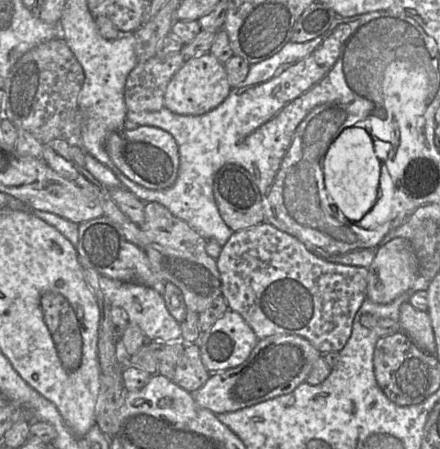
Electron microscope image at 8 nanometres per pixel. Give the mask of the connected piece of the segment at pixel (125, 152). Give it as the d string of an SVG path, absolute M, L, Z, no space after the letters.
M128 121L125 128L110 133L105 149L117 168L131 181L152 190L166 189L175 182L179 169L179 151L167 131L151 126L139 126Z

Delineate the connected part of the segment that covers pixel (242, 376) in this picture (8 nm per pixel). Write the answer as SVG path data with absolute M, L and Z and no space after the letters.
M276 334L259 340L242 364L211 373L202 387L190 393L199 406L216 415L236 411L293 392L306 382L314 363L321 357L323 353L307 339L292 334Z

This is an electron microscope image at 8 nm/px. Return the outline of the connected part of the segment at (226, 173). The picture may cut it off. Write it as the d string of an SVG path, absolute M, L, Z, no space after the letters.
M225 164L215 174L213 196L219 214L233 231L264 222L261 195L254 177L237 164Z

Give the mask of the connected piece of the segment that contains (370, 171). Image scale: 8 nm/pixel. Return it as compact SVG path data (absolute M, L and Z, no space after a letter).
M358 127L343 131L325 155L323 172L326 190L343 215L350 221L361 220L375 204L381 174L381 161L368 133Z

